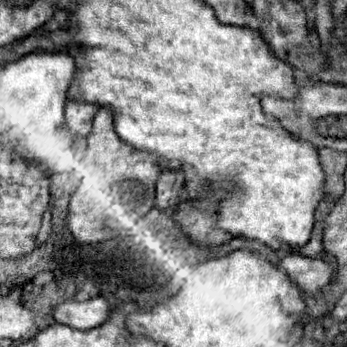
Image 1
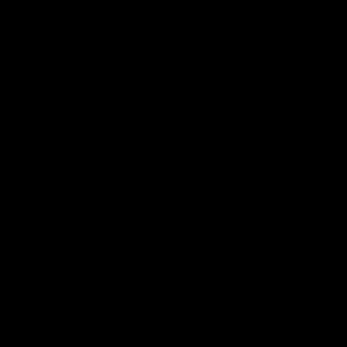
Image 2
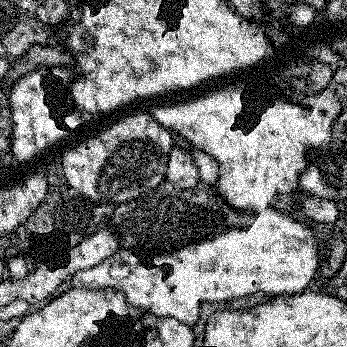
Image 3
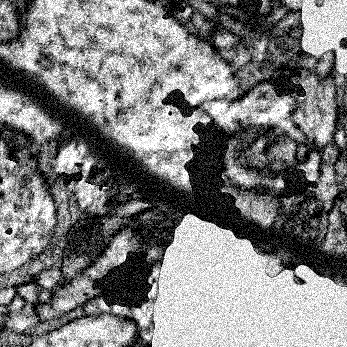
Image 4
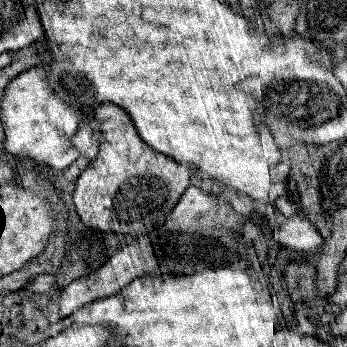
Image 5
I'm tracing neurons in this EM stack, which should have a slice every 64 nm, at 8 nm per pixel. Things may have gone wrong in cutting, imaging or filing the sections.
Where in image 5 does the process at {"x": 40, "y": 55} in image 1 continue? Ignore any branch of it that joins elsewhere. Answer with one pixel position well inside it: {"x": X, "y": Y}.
{"x": 38, "y": 125}

